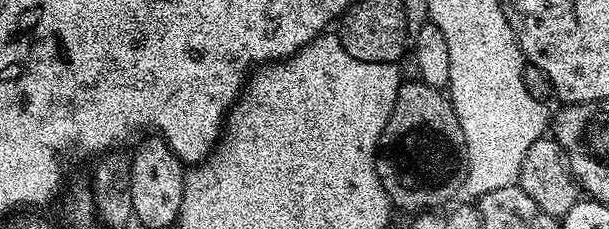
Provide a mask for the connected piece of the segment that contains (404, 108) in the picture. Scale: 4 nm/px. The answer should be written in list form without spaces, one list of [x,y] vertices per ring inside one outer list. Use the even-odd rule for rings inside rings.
[[[421,80],[403,81],[392,116],[388,116],[388,124],[384,124],[382,129],[374,163],[390,205],[397,209],[399,206],[402,210],[414,210],[412,212],[434,212],[457,190],[461,191],[466,181],[466,141],[464,128],[460,128],[460,120],[449,97],[441,89]]]

